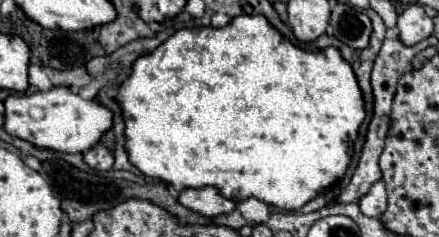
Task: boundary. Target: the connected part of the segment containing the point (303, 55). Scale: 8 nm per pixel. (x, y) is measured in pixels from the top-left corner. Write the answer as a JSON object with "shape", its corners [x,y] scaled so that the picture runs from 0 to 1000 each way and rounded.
{"shape":[[[540,68],[508,118],[417,118],[403,127],[394,152],[385,152],[371,186],[362,186],[344,228],[317,236],[303,278],[289,338],[271,363],[267,430],[280,464],[285,506],[285,633],[294,650],[294,684],[326,726],[339,751],[371,759],[390,776],[399,802],[417,793],[462,793],[462,785],[490,785],[499,819],[517,844],[549,852],[558,835],[585,835],[613,869],[631,869],[640,886],[681,886],[690,861],[699,861],[708,835],[727,827],[745,793],[754,793],[772,751],[781,751],[800,650],[804,650],[804,591],[813,582],[818,532],[831,506],[831,456],[822,430],[822,380],[813,363],[813,329],[804,329],[804,295],[795,262],[781,253],[777,219],[768,203],[740,203],[722,219],[699,219],[677,194],[667,194],[645,143],[636,143],[604,68]]]}

